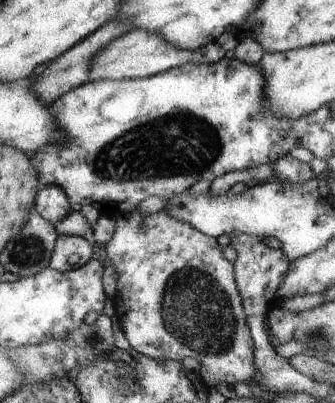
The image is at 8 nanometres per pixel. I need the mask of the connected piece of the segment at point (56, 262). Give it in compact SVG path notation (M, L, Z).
M58 235L49 267L66 272L85 265L93 255L92 243L79 236Z

